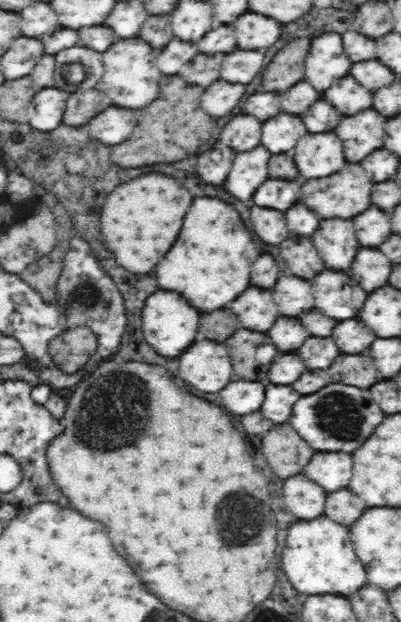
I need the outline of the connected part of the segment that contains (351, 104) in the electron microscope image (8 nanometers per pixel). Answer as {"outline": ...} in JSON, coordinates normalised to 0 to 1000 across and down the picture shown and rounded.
{"outline":[[[878,122],[843,129],[843,135],[833,135],[823,148],[813,148],[808,161],[823,161],[823,167],[833,167],[833,174],[863,186],[878,186],[893,177],[913,177],[928,170],[928,151],[903,141]]]}

